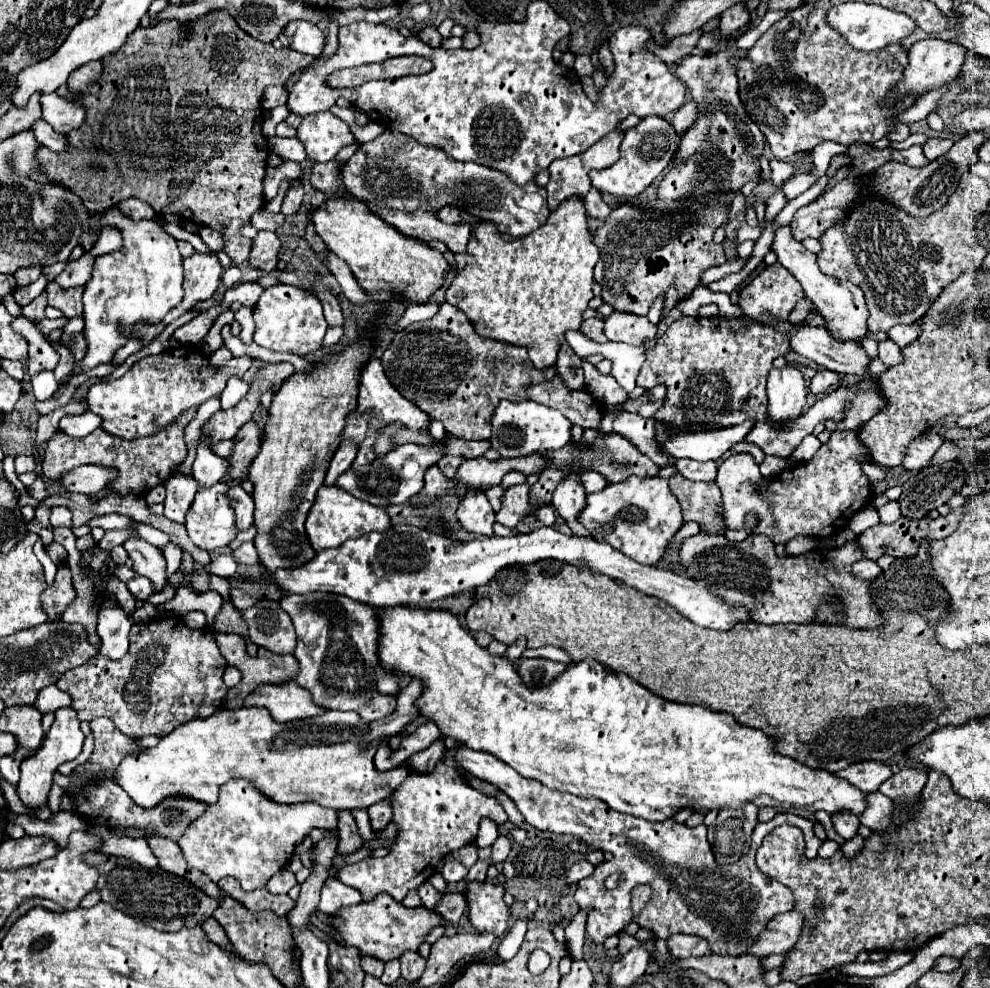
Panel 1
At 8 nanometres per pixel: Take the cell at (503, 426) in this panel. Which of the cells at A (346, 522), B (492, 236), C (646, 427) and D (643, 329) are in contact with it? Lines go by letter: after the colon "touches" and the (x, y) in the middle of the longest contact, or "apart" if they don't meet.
A: apart
B: apart
C: apart
D: apart

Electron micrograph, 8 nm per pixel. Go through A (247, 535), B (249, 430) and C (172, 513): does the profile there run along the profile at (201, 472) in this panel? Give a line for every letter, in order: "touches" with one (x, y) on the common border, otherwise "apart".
A: apart
B: touches (229, 469)
C: touches (196, 480)

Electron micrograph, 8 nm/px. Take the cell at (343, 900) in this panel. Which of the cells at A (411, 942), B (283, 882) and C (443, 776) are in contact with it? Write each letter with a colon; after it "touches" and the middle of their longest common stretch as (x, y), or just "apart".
A: touches (344, 907)
B: apart
C: touches (350, 886)

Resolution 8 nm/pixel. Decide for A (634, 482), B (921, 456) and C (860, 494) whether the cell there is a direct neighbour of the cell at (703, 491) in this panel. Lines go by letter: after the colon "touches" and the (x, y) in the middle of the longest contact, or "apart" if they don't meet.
A: touches (676, 499)
B: apart
C: touches (721, 504)

